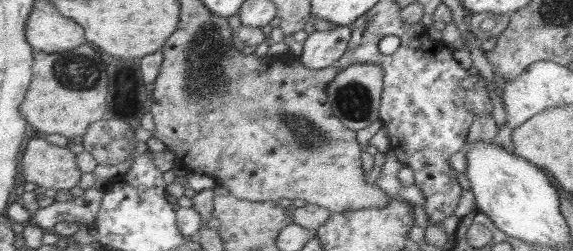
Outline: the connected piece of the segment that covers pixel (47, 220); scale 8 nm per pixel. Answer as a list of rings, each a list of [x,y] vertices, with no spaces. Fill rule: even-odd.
[[[94,187],[71,200],[55,201],[46,207],[39,207],[32,215],[32,224],[52,231],[58,222],[76,222],[80,228],[91,229],[100,210],[104,190]]]

